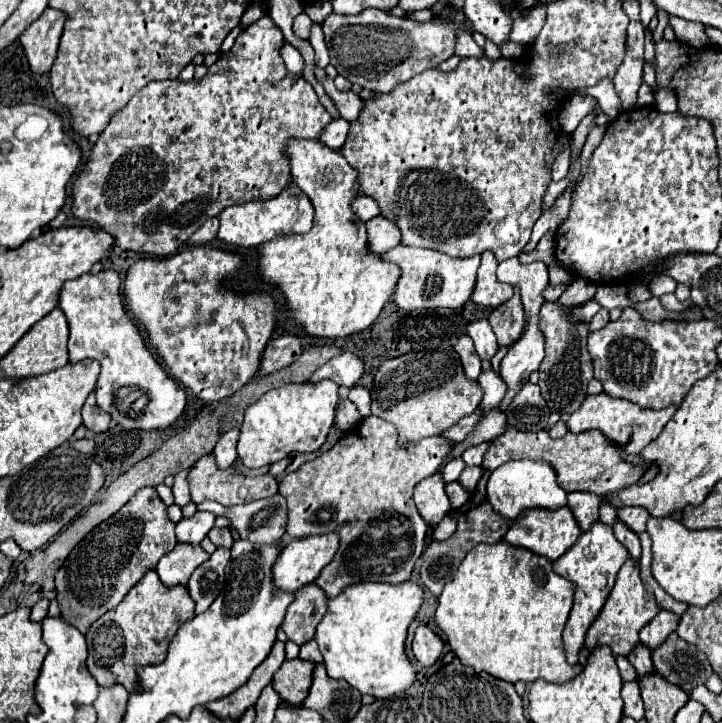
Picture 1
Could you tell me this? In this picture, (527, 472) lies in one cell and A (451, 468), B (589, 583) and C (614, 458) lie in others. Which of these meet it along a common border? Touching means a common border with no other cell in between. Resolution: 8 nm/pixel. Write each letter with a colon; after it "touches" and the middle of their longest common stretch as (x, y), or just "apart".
A: apart
B: apart
C: touches (536, 460)

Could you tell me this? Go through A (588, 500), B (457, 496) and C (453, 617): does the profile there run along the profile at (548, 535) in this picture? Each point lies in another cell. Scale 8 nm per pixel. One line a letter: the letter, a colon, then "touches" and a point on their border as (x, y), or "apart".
A: touches (575, 518)
B: apart
C: touches (527, 549)

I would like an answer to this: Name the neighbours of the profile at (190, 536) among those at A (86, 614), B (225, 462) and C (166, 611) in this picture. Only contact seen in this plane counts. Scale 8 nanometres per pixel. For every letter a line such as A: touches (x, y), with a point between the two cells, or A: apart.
A: touches (175, 533)
B: apart
C: apart

